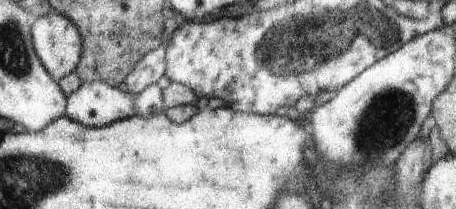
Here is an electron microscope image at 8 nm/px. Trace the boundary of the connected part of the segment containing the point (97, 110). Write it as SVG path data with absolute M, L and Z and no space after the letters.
M103 81L83 83L67 96L65 115L86 127L102 127L137 114L134 95Z

